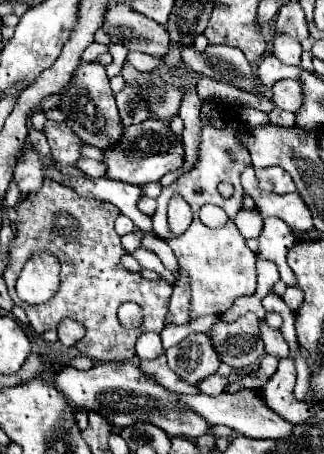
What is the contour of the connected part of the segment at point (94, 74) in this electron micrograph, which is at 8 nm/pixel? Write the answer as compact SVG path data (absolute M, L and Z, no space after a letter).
M82 62L76 72L72 74L68 86L60 94L60 112L66 114L66 124L78 134L78 138L86 144L92 144L102 150L102 146L110 146L118 134L122 134L122 122L118 118L118 108L114 102L114 94L108 84L108 76L104 70L104 64L94 62Z

